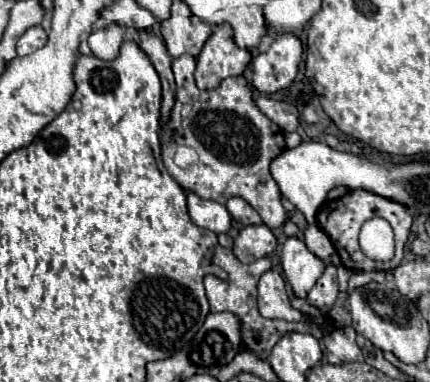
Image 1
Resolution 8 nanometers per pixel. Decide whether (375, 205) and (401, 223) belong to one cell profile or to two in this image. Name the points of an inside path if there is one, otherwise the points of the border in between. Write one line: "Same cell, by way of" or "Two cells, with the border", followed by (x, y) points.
Same cell, by way of (401, 212)

